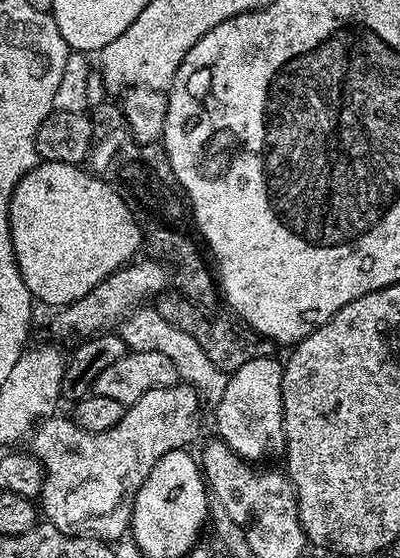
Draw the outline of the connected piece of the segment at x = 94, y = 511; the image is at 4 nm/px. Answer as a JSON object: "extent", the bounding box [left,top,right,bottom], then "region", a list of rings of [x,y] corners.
{"extent":[28,382,202,534],"region":[[[179,382],[168,388],[148,390],[148,394],[127,407],[112,430],[89,432],[61,414],[41,421],[33,429],[28,445],[46,472],[40,497],[41,515],[61,532],[106,534],[102,532],[108,531],[114,515],[127,507],[152,466],[172,450],[191,447],[189,444],[198,436],[202,408],[198,389]]]}

